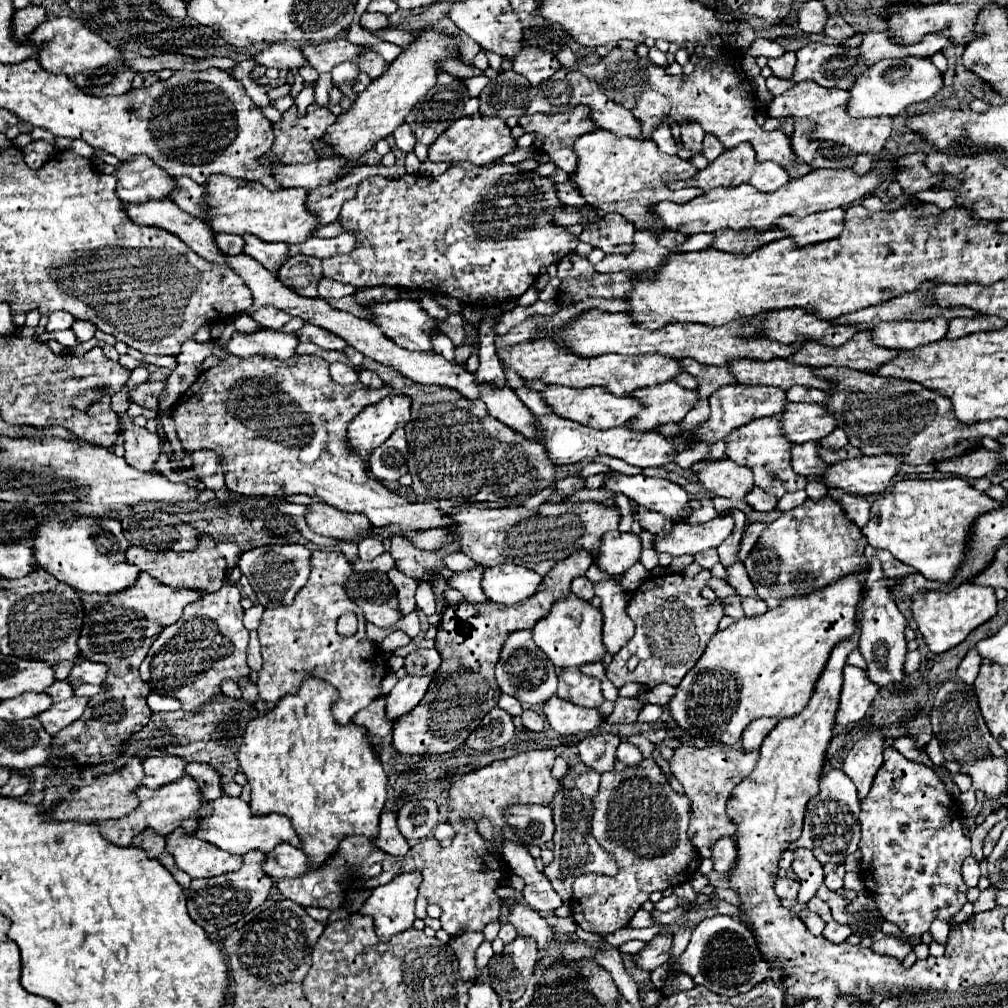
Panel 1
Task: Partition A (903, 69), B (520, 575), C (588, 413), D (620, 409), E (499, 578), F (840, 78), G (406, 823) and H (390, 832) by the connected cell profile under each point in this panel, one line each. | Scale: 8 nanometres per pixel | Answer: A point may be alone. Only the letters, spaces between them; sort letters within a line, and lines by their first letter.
A
B E
C D
F
G
H

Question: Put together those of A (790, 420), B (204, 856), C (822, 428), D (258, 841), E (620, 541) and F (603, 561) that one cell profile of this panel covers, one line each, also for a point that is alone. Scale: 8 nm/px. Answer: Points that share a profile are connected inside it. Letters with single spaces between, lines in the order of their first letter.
A C
B
D
E F

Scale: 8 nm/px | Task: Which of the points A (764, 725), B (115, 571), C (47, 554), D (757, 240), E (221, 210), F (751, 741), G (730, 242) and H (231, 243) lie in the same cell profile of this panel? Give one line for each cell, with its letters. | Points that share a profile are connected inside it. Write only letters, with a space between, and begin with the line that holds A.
A F
B C
D G
E
H

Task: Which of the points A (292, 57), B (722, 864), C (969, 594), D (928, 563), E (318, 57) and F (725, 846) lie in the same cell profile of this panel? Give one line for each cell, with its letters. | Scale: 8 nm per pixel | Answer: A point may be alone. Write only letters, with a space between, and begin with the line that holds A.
A
B F
C
D
E

